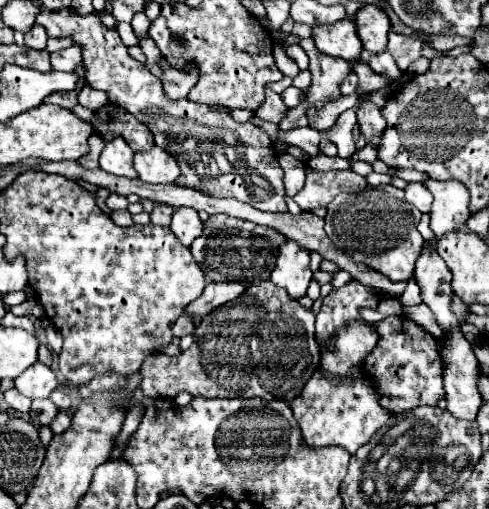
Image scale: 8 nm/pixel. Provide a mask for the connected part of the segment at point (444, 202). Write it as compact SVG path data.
M428 180L428 190L434 196L430 210L430 228L440 238L448 230L460 230L470 218L468 188L458 180Z

